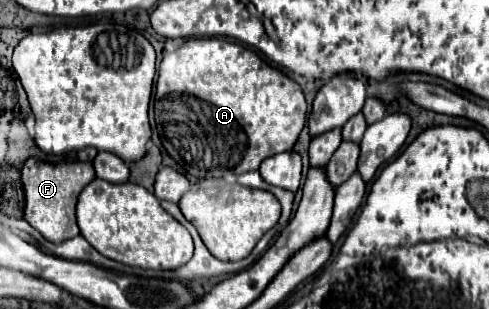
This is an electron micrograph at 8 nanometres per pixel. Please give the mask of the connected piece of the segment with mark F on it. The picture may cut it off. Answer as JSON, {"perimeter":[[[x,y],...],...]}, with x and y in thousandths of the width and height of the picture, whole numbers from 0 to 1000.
{"perimeter":[[[55,515],[43,547],[43,586],[51,612],[51,715],[72,735],[96,780],[129,786],[162,761],[153,663],[166,612],[194,579],[194,547],[186,528],[96,528],[84,515]]]}

